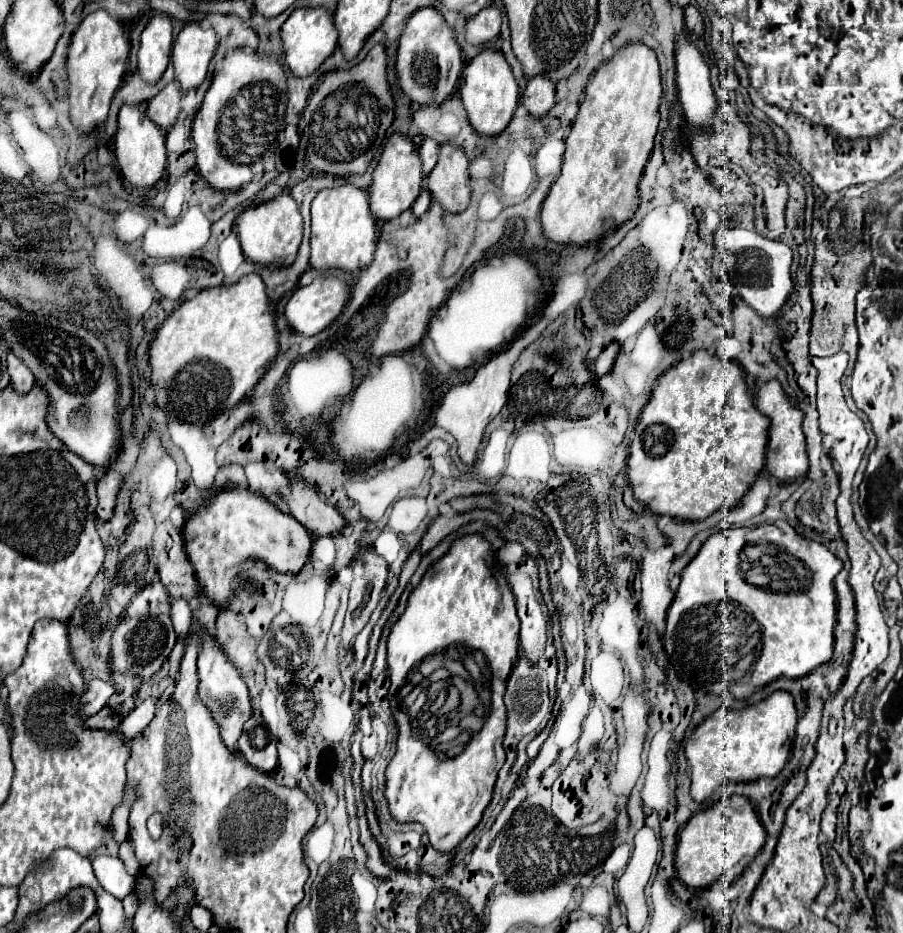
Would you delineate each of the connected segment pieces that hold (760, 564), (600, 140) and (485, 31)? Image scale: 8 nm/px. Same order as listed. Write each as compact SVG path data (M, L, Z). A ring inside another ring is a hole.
M785 520L769 522L747 530L731 528L709 536L707 542L701 546L699 554L683 568L679 590L667 612L667 630L663 636L663 644L671 666L693 690L715 694L715 682L723 682L725 690L735 698L747 698L757 688L781 676L807 676L833 656L833 626L837 612L833 578L839 574L841 568L843 562L833 552L829 552L819 542L799 536ZM775 584L795 588L793 592L765 592L769 588L775 588Z
M627 44L625 48L621 48L609 62L601 64L597 68L597 72L593 74L593 78L589 80L587 88L585 88L585 100L581 102L579 106L579 114L573 122L573 128L565 140L567 144L567 150L563 154L563 168L561 168L561 174L559 178L555 180L555 184L551 186L551 192L549 196L545 198L543 202L543 210L541 210L541 224L543 224L543 236L551 242L557 242L557 244L569 244L569 246L583 246L583 244L589 244L591 240L599 240L603 236L607 236L609 232L617 230L619 226L623 226L625 222L629 222L633 218L633 214L637 212L639 208L639 180L643 176L643 168L649 160L649 154L653 150L653 140L655 140L655 134L657 134L657 126L659 126L659 100L661 100L661 76L659 76L659 62L657 62L657 56L655 52L645 46L645 44Z
M495 6L483 8L477 16L467 20L467 42L473 46L493 40L501 30L501 12Z

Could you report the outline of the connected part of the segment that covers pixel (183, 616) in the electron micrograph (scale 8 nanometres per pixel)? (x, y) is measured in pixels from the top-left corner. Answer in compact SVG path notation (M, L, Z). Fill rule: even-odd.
M173 600L173 610L171 610L171 618L173 618L173 626L177 636L187 636L189 634L189 626L191 626L191 608L185 600Z

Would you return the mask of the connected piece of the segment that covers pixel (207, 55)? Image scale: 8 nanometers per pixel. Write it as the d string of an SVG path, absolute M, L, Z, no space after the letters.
M197 22L183 26L179 36L175 38L171 54L175 66L175 78L179 80L183 92L197 88L205 80L215 48L217 48L217 36L211 28L205 30Z

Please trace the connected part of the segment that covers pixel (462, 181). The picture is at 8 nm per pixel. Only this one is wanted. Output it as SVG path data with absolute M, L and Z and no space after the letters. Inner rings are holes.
M443 144L439 162L427 176L427 188L431 196L447 210L461 212L469 206L471 186L467 174L469 160L465 152L455 144Z

